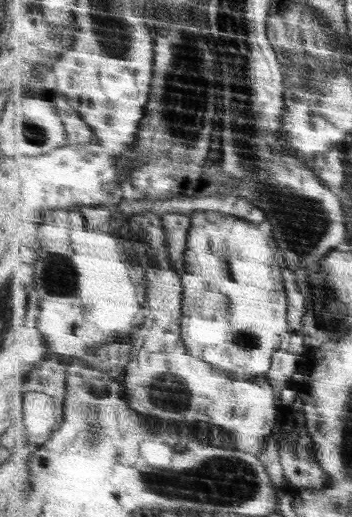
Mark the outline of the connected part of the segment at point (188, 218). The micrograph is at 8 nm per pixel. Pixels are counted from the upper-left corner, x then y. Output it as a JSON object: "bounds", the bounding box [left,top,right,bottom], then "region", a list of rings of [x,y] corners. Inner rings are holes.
{"bounds":[163,212,193,275],"region":[[[178,212],[165,215],[163,219],[173,265],[184,275],[188,271],[184,255],[188,249],[188,235],[193,224],[192,215]]]}

